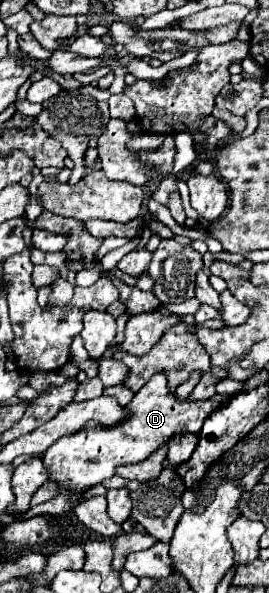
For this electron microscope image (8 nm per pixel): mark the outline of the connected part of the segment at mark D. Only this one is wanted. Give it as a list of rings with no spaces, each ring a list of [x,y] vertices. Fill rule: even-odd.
[[[158,372],[144,384],[144,388],[136,392],[132,402],[128,404],[130,416],[126,422],[114,428],[100,428],[100,424],[90,422],[84,430],[60,438],[46,450],[44,466],[50,472],[50,480],[56,480],[60,484],[60,492],[72,490],[76,492],[74,498],[78,498],[86,488],[92,488],[102,480],[114,476],[114,470],[118,466],[146,460],[146,456],[154,454],[172,436],[198,434],[206,416],[210,416],[210,412],[214,412],[226,400],[226,394],[214,394],[208,400],[178,400],[168,388],[166,374]],[[92,458],[98,458],[98,462],[90,462]]]

